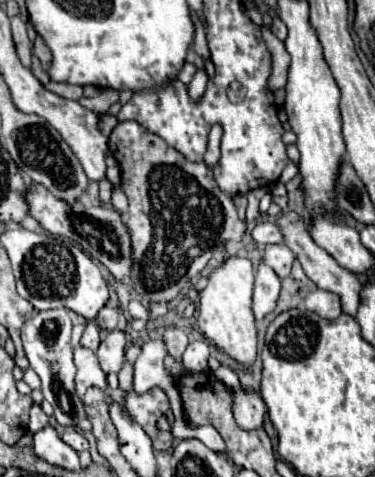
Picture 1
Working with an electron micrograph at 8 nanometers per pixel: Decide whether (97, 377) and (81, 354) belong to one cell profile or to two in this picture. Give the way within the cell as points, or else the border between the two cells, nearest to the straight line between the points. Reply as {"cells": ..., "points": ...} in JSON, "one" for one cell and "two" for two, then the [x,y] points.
{"cells":"one","points":[[88,366]]}

